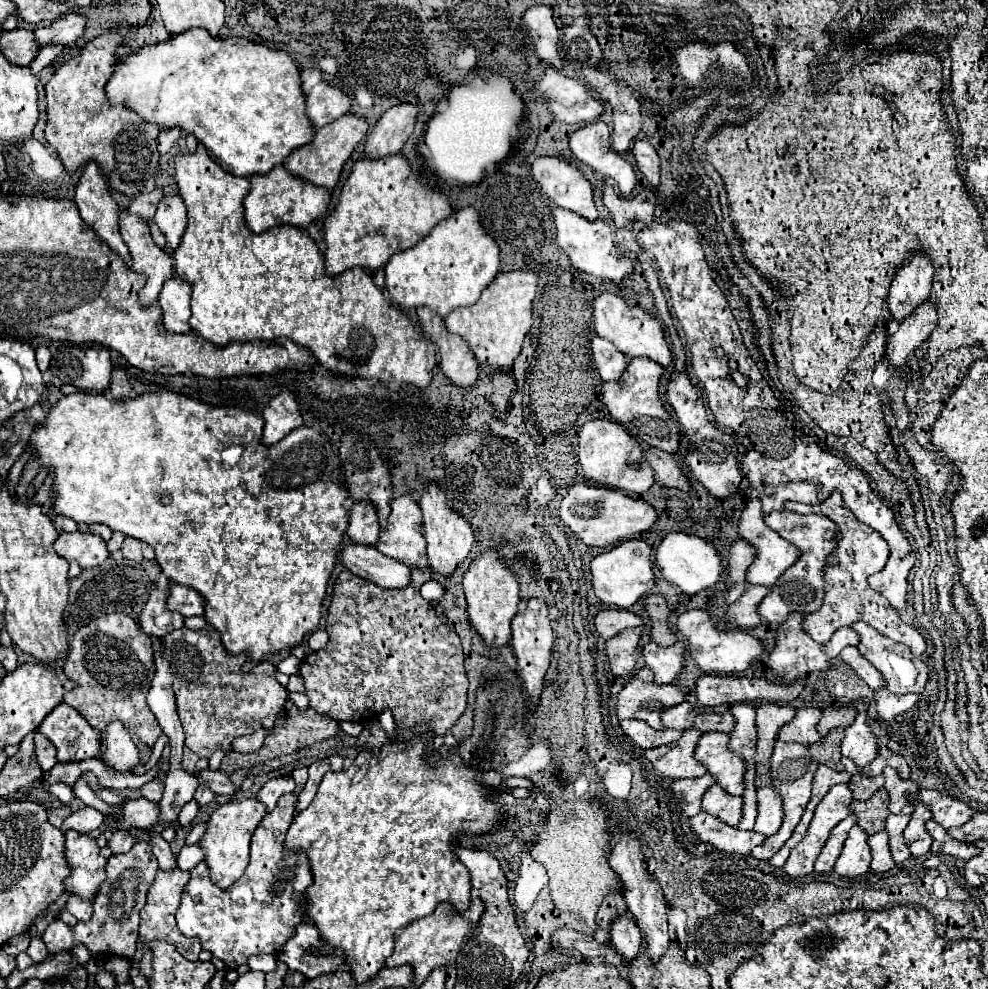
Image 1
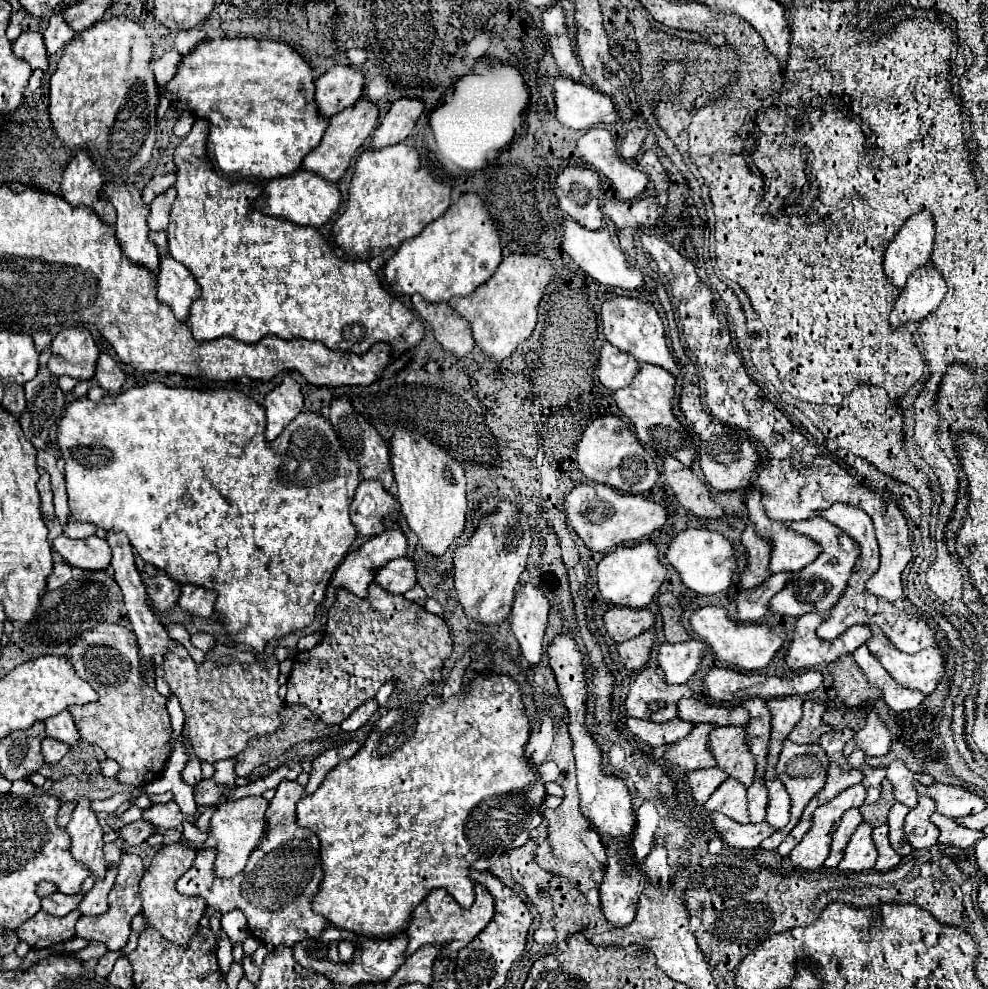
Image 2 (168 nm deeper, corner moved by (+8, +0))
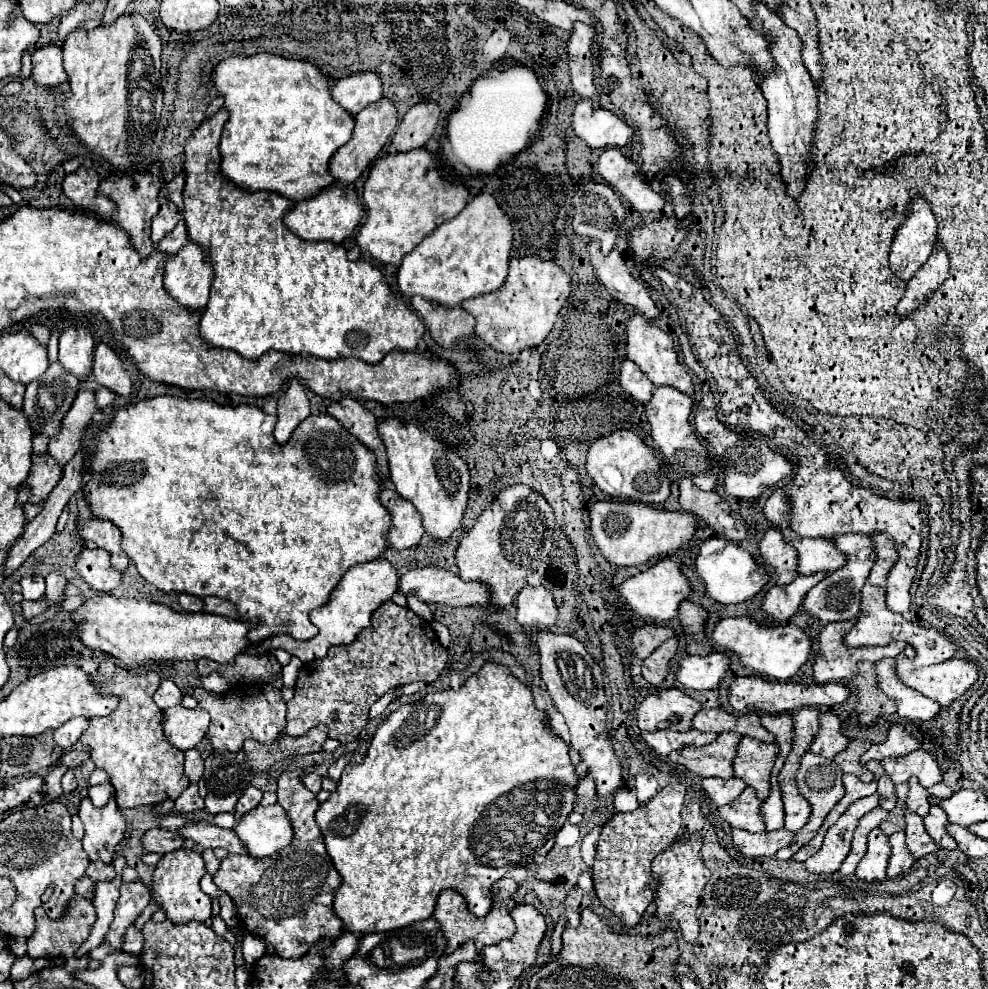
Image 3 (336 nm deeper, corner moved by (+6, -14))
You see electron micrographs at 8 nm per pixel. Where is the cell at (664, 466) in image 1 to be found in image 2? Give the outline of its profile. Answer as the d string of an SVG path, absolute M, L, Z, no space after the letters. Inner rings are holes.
M672 456L664 460L664 480L674 490L676 500L700 518L722 518L724 508L712 500L710 488L690 468Z

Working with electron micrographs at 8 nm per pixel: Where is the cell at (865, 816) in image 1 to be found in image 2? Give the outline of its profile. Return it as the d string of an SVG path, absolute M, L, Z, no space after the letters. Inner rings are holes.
M884 780L884 782L882 782L882 798L880 798L876 804L870 804L870 806L864 804L864 806L860 806L860 812L862 812L864 820L866 820L872 828L876 828L876 826L886 824L888 812L890 812L890 808L892 808L894 804L896 804L896 802L894 802L892 786L890 786L888 780Z

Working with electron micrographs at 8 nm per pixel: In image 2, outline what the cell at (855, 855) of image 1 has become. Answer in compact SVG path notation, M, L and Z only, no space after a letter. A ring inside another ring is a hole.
M862 822L858 830L852 834L850 844L838 868L852 870L852 872L866 872L874 868L876 858L878 858L878 852L872 842L872 826L868 822Z

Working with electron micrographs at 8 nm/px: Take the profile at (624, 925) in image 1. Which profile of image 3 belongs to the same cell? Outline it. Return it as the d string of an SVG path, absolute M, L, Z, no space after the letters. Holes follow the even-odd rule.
M668 784L648 804L634 812L616 812L602 828L596 860L592 866L594 890L598 900L620 920L624 930L634 928L646 912L652 898L652 860L664 852L682 828L680 810L686 788L682 784Z

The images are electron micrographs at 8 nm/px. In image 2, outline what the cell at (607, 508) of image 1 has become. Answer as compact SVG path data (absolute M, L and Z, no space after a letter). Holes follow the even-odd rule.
M582 484L576 486L564 500L568 526L576 530L582 542L592 552L612 552L616 546L638 544L640 538L662 528L668 520L668 510L644 496L622 494L606 484Z

